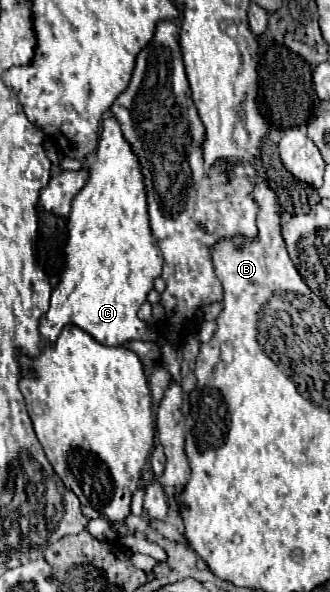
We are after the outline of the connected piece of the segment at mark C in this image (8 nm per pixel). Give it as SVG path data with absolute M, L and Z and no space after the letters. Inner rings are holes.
M114 116L104 118L100 142L96 150L96 160L90 166L90 176L84 184L84 188L76 194L72 202L70 222L68 222L68 244L66 244L66 272L60 278L60 284L52 290L50 308L40 320L40 334L48 344L54 344L58 338L58 332L74 324L94 336L100 344L124 344L132 340L142 342L158 342L164 346L164 366L172 374L174 380L180 380L180 364L182 364L182 348L170 344L168 340L158 338L156 332L148 330L148 324L138 320L136 312L146 302L148 292L152 290L154 280L162 274L162 252L158 248L156 238L150 230L150 218L148 218L148 202L146 202L146 186L144 176L140 168L140 160L134 154L132 146L124 138L120 130L120 122Z

